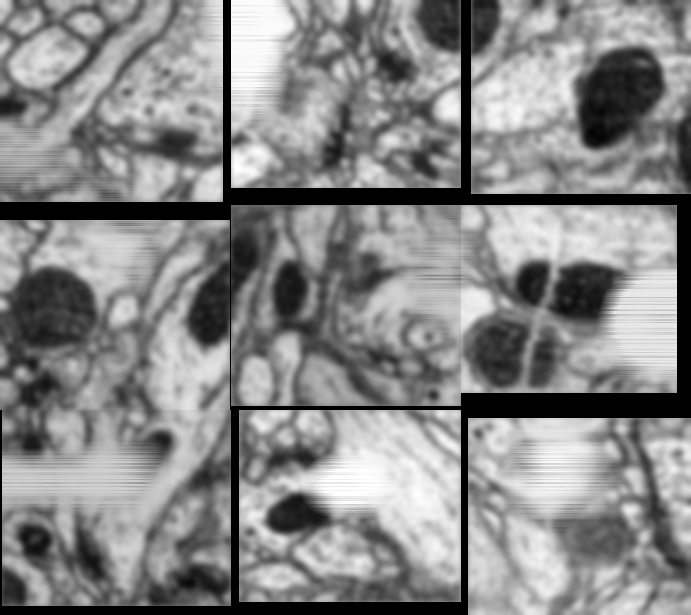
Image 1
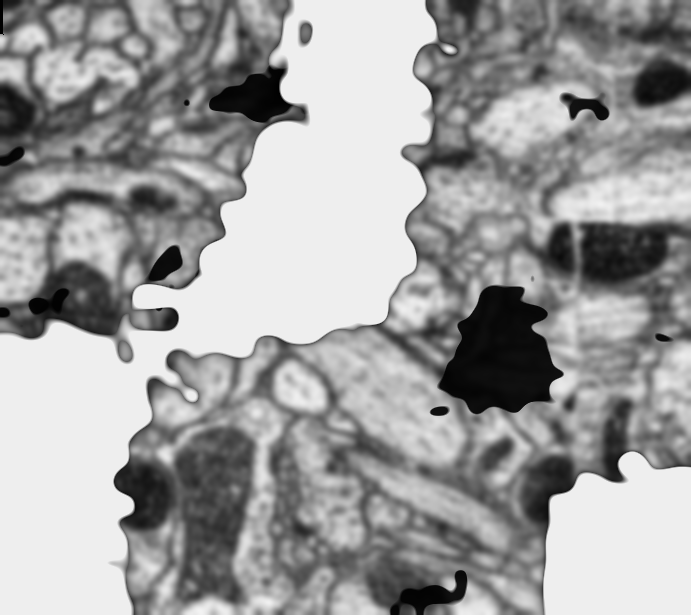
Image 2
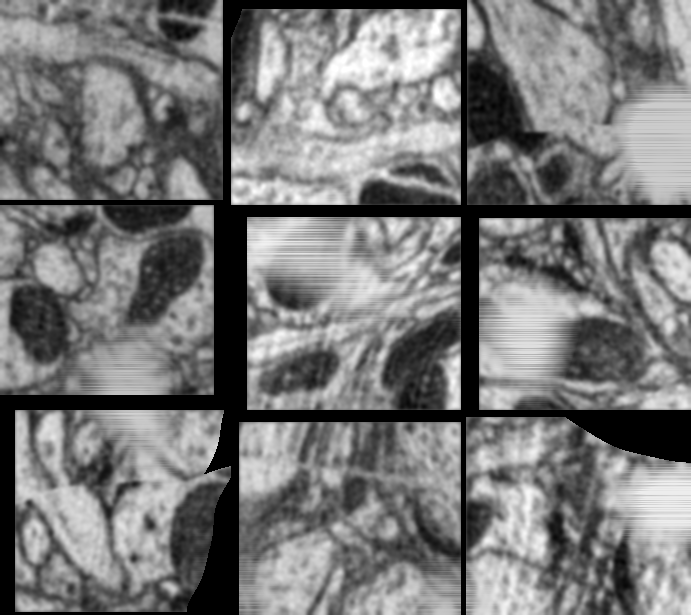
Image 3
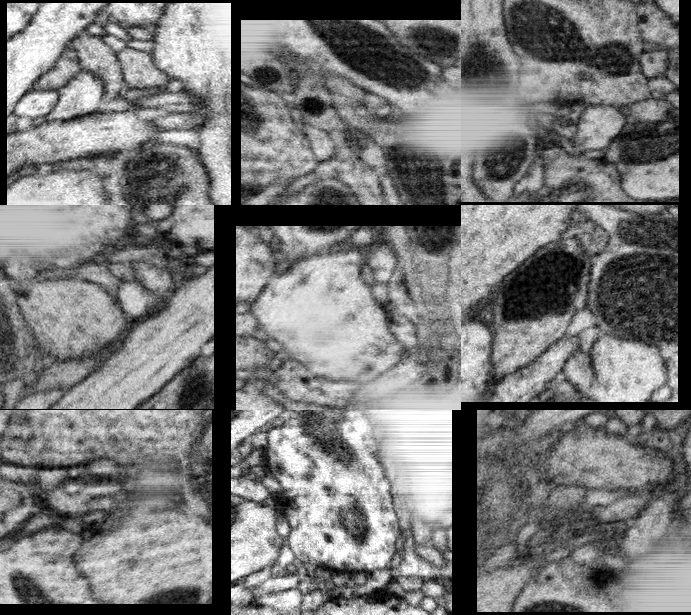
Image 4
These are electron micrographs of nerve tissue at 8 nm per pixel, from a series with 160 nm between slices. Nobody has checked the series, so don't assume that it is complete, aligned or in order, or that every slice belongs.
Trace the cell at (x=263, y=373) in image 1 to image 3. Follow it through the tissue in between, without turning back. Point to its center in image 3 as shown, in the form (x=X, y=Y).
(x=682, y=279)

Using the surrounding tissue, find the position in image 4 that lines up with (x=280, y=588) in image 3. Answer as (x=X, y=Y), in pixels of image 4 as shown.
(x=69, y=312)

